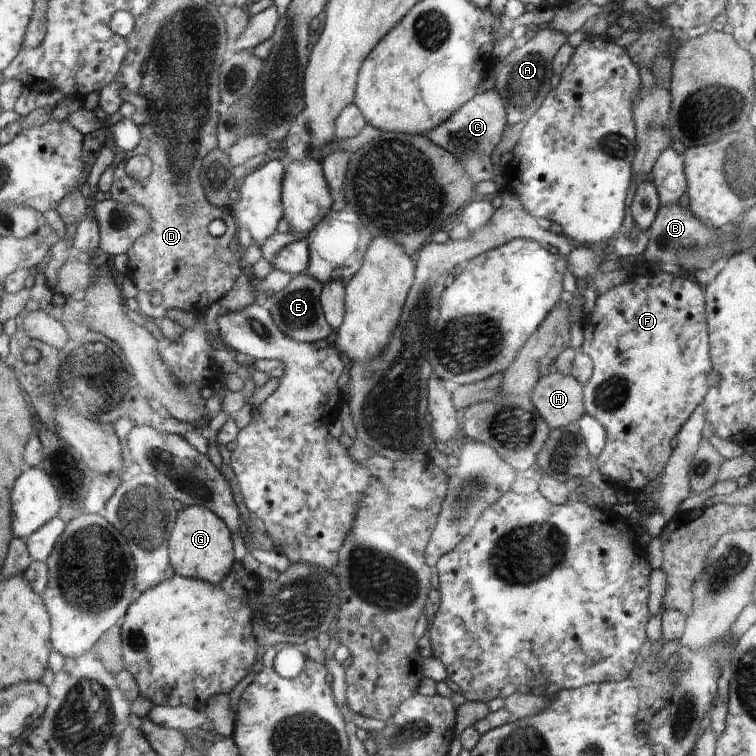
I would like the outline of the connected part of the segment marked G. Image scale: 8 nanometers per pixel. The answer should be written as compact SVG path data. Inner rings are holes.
M198 505L180 510L175 530L169 538L168 554L175 574L211 583L222 581L236 564L229 526L214 511Z

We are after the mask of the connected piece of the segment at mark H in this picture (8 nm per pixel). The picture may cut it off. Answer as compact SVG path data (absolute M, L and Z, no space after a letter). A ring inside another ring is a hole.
M556 370L537 382L530 399L552 430L570 425L586 413L583 384Z

